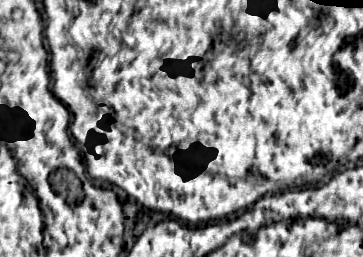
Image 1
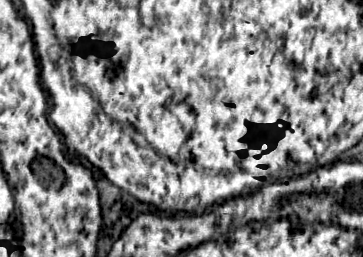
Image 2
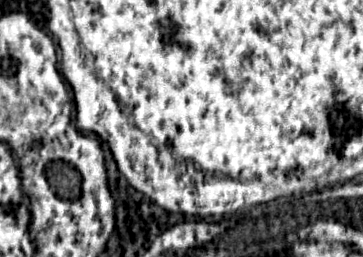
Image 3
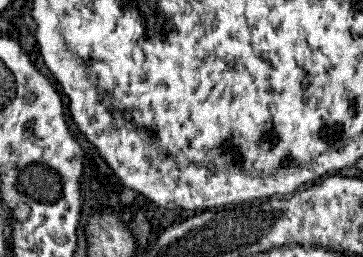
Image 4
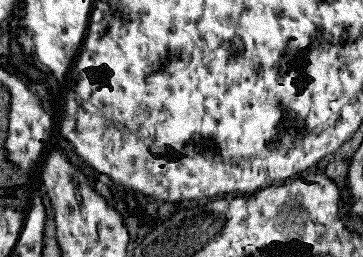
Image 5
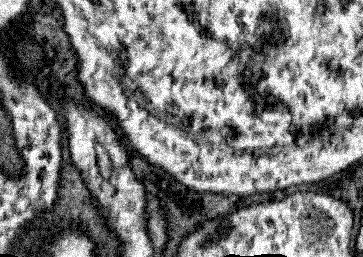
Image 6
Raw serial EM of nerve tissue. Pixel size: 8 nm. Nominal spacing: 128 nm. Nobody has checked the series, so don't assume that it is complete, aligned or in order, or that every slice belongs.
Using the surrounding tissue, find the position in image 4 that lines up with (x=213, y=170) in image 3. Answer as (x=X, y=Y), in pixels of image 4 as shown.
(x=203, y=168)

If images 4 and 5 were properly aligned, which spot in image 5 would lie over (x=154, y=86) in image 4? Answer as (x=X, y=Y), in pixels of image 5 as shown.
(x=123, y=81)

